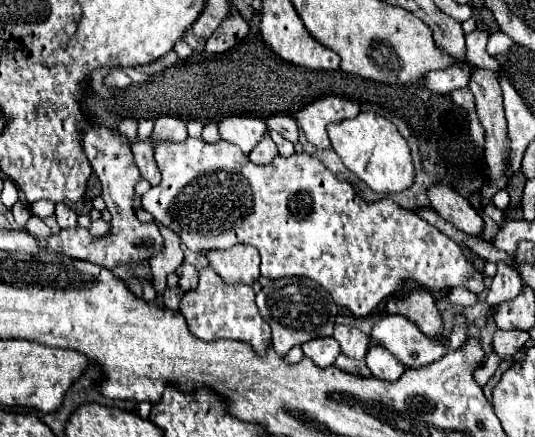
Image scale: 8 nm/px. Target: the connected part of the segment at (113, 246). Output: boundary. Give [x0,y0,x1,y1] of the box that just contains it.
[46,125,164,269]

